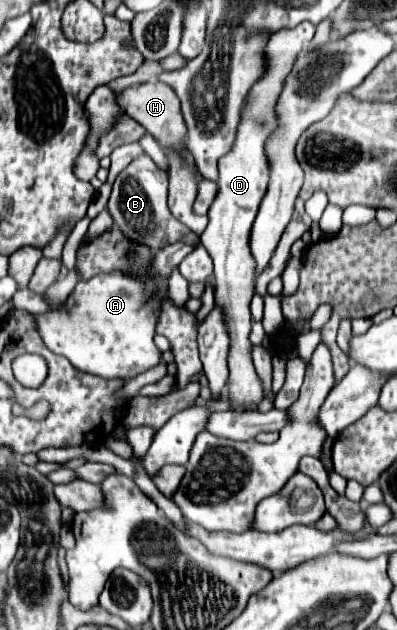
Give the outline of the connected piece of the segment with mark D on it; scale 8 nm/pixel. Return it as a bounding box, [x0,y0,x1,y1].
[199,22,315,410]

